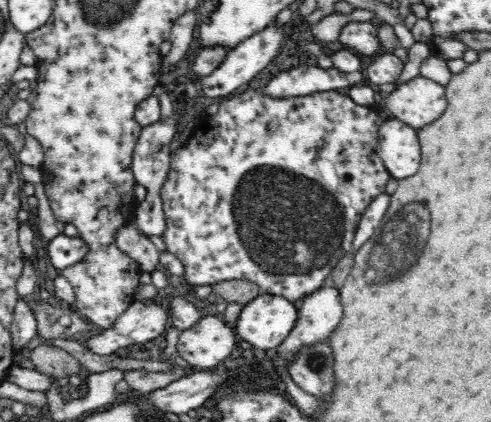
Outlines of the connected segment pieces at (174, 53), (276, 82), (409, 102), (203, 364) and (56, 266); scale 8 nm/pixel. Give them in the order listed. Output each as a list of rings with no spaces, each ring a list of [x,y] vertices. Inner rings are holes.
[[[194,11],[186,12],[174,21],[169,36],[172,44],[171,51],[168,55],[163,56],[163,72],[168,70],[169,64],[177,65],[180,60],[184,60],[184,54],[194,40],[194,30],[196,30],[196,14]]]
[[[298,65],[273,76],[259,91],[270,98],[308,96],[310,93],[342,89],[364,84],[362,71],[344,74],[337,68]]]
[[[418,75],[397,85],[383,106],[390,117],[416,130],[439,120],[447,110],[445,86]]]
[[[216,315],[202,316],[201,319],[190,328],[181,331],[177,343],[176,354],[182,356],[187,364],[190,364],[195,370],[209,369],[218,366],[232,354],[234,350],[233,326],[227,325]]]
[[[66,235],[58,236],[54,241],[50,241],[48,249],[52,269],[56,272],[82,262],[91,252],[82,238]]]

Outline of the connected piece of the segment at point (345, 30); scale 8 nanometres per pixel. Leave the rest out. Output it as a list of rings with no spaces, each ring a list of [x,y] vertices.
[[[370,21],[347,22],[340,31],[338,41],[342,46],[352,48],[352,52],[360,57],[373,58],[383,53],[378,29]]]

